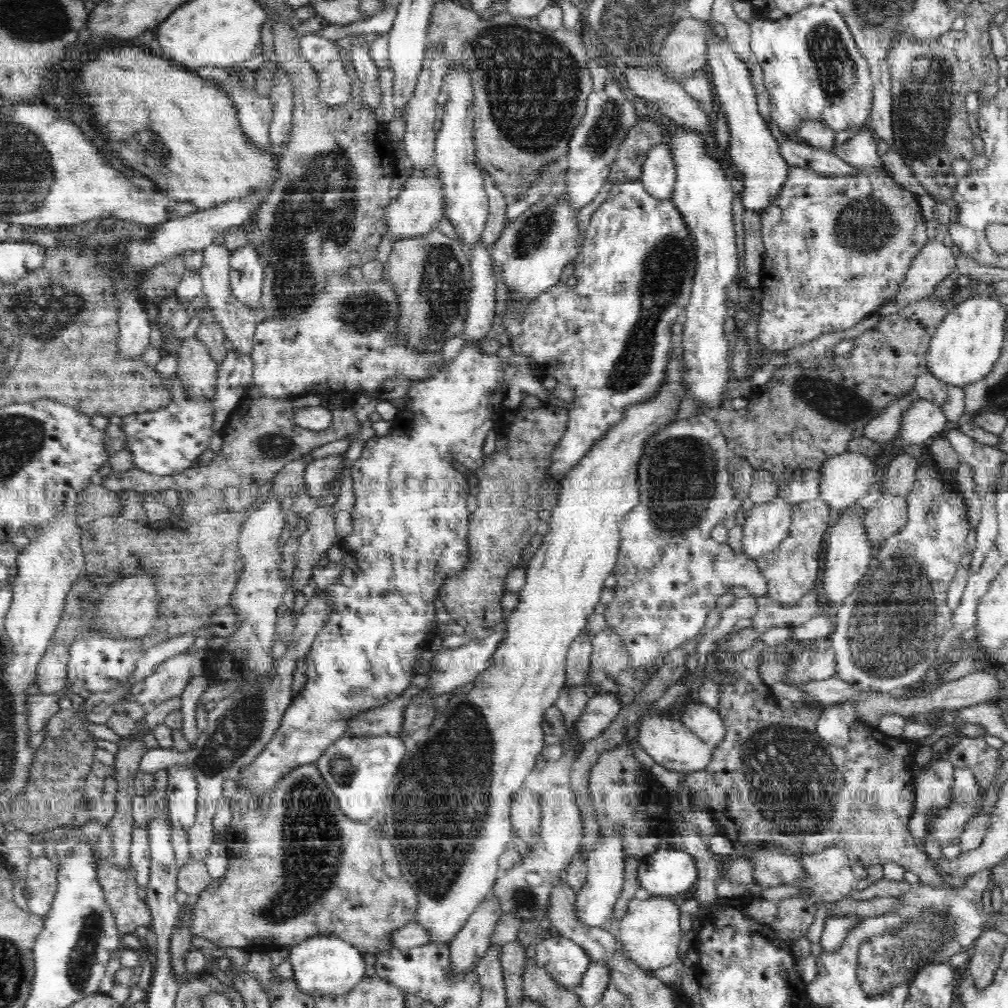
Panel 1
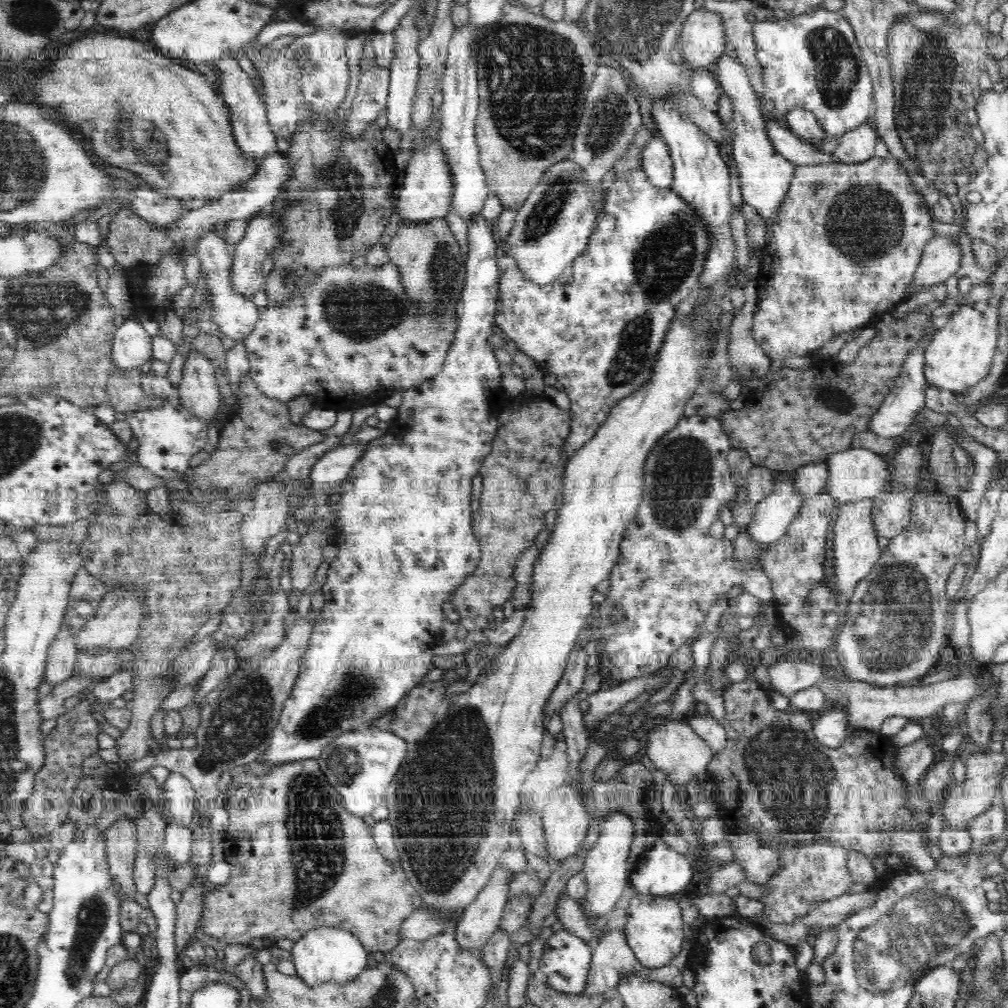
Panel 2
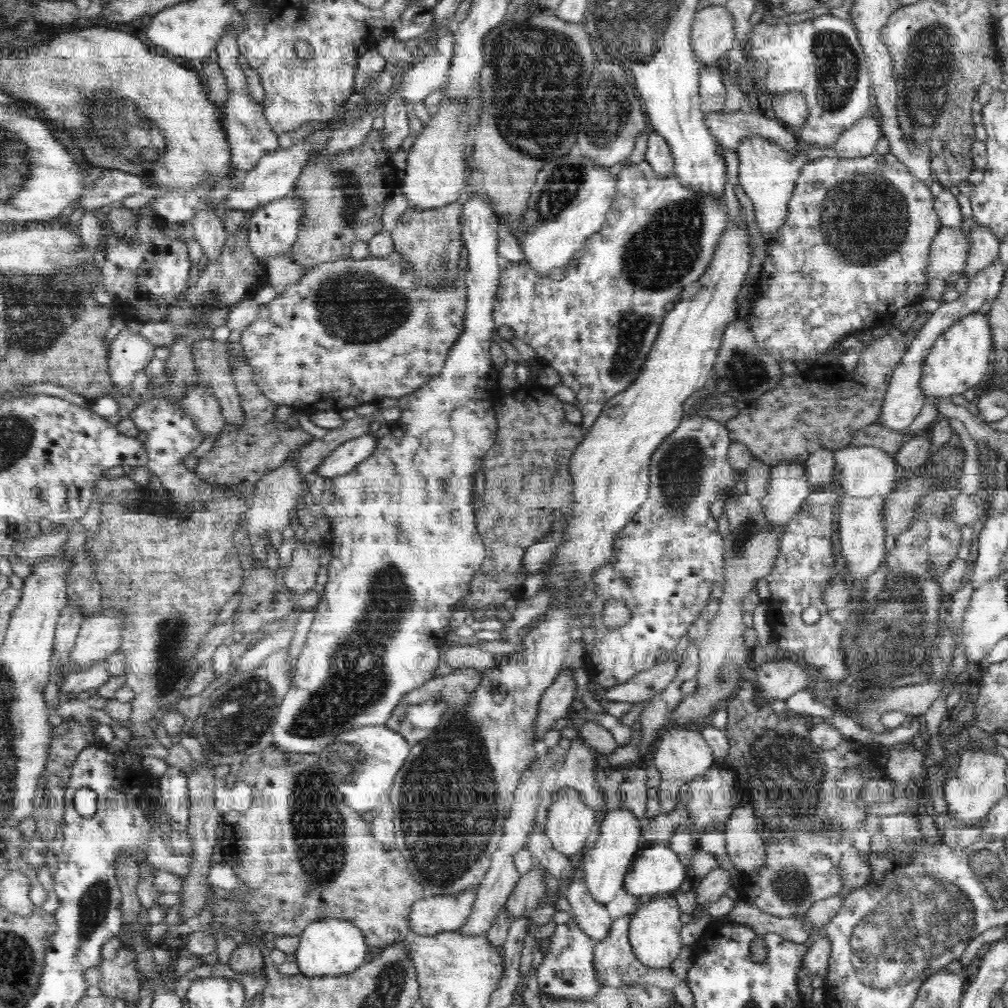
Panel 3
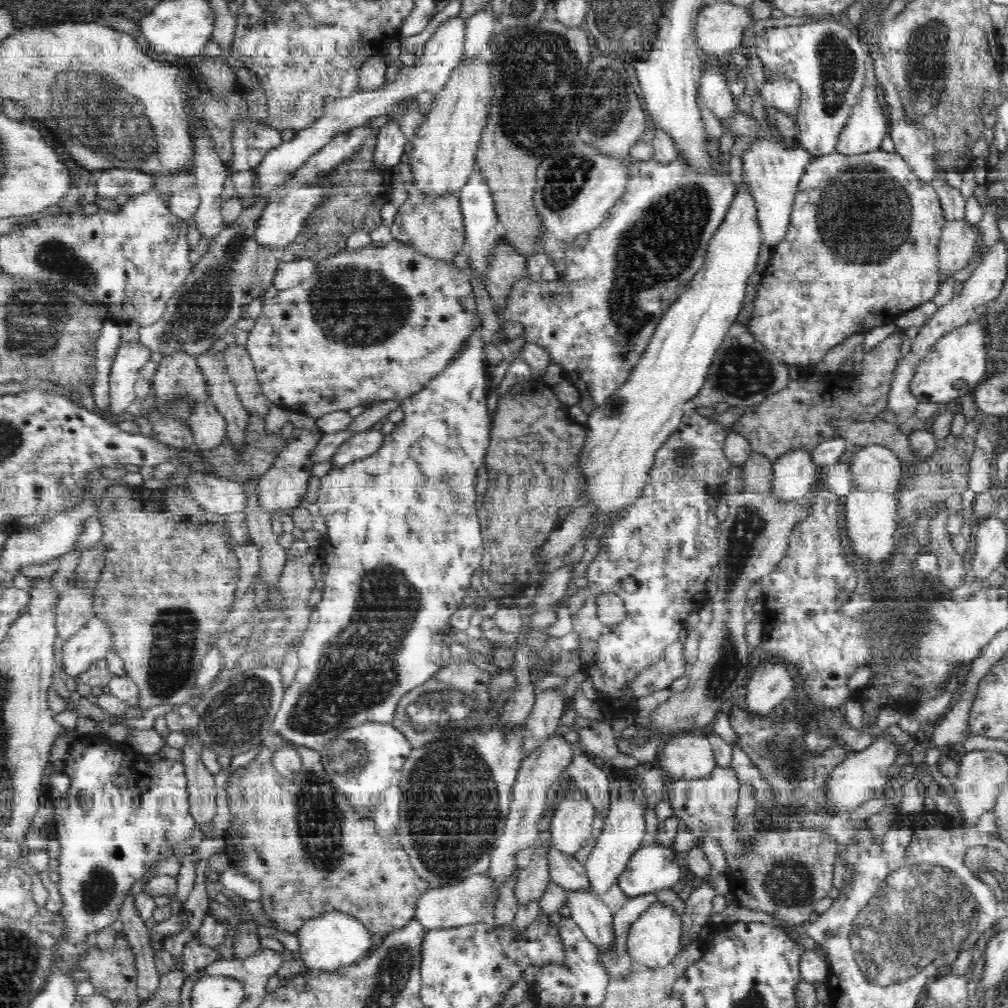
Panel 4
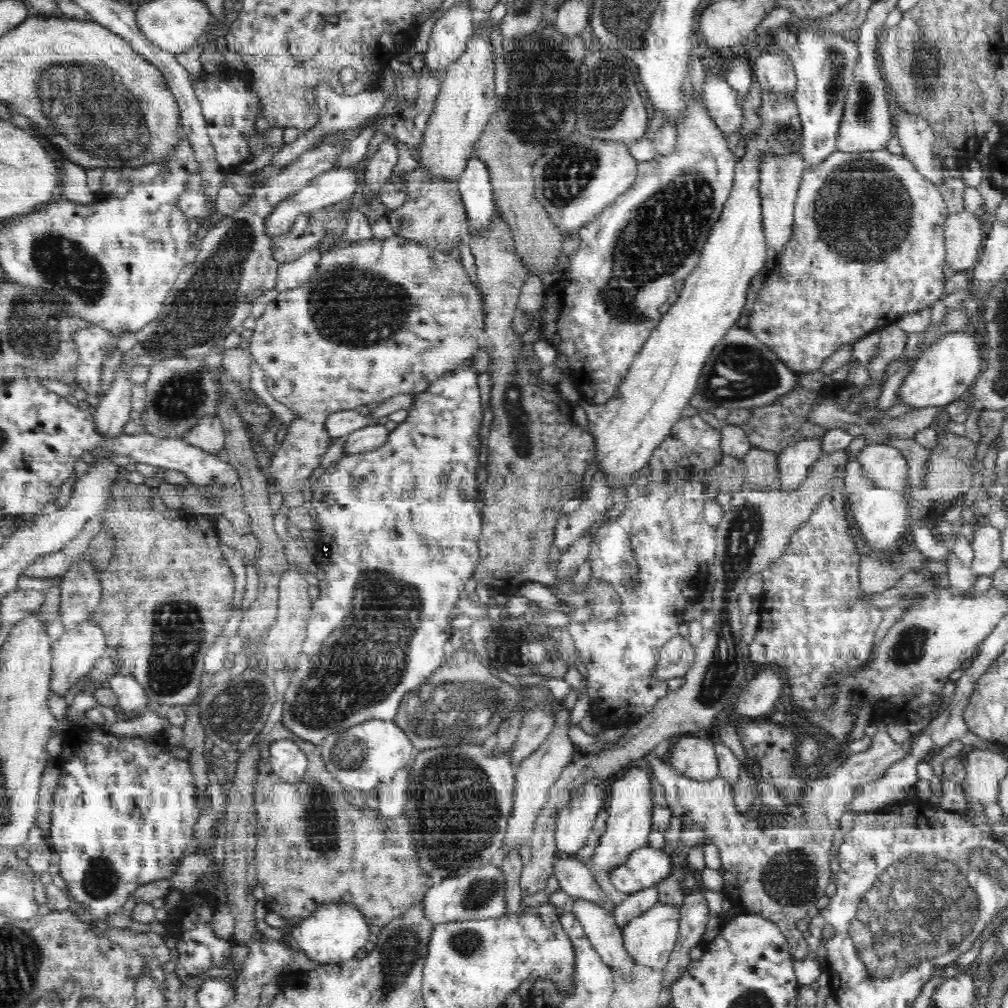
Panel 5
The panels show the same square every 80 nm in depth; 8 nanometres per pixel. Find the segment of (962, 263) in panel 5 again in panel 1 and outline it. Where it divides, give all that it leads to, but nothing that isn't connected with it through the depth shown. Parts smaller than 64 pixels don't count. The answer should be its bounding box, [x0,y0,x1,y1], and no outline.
[879,241,956,317]

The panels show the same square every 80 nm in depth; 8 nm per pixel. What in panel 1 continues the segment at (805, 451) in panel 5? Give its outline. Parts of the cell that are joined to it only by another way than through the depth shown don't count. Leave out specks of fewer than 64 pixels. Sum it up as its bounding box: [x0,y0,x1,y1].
[743,498,796,560]

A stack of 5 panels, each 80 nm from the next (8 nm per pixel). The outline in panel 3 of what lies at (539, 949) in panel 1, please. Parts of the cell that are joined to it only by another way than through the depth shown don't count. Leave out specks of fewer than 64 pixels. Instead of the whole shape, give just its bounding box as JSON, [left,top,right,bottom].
[537,920,602,1001]

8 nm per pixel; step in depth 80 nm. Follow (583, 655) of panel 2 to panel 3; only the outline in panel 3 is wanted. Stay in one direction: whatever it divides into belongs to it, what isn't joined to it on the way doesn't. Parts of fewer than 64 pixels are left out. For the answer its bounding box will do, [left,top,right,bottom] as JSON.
[534,669,577,740]

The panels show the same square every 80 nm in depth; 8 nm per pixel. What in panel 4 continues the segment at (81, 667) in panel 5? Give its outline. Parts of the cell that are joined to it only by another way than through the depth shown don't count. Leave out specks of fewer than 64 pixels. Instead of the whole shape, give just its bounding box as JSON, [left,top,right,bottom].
[62,618,111,676]

